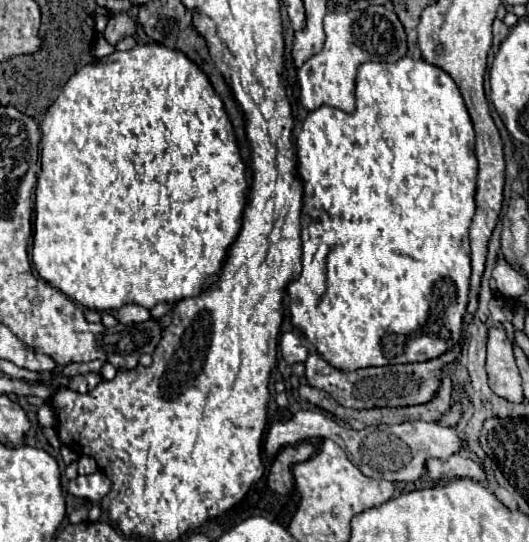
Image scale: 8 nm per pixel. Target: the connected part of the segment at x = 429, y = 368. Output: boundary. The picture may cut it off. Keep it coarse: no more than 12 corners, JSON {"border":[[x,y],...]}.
{"border":[[457,350],[343,372],[311,352],[305,378],[341,406],[425,404]]}

